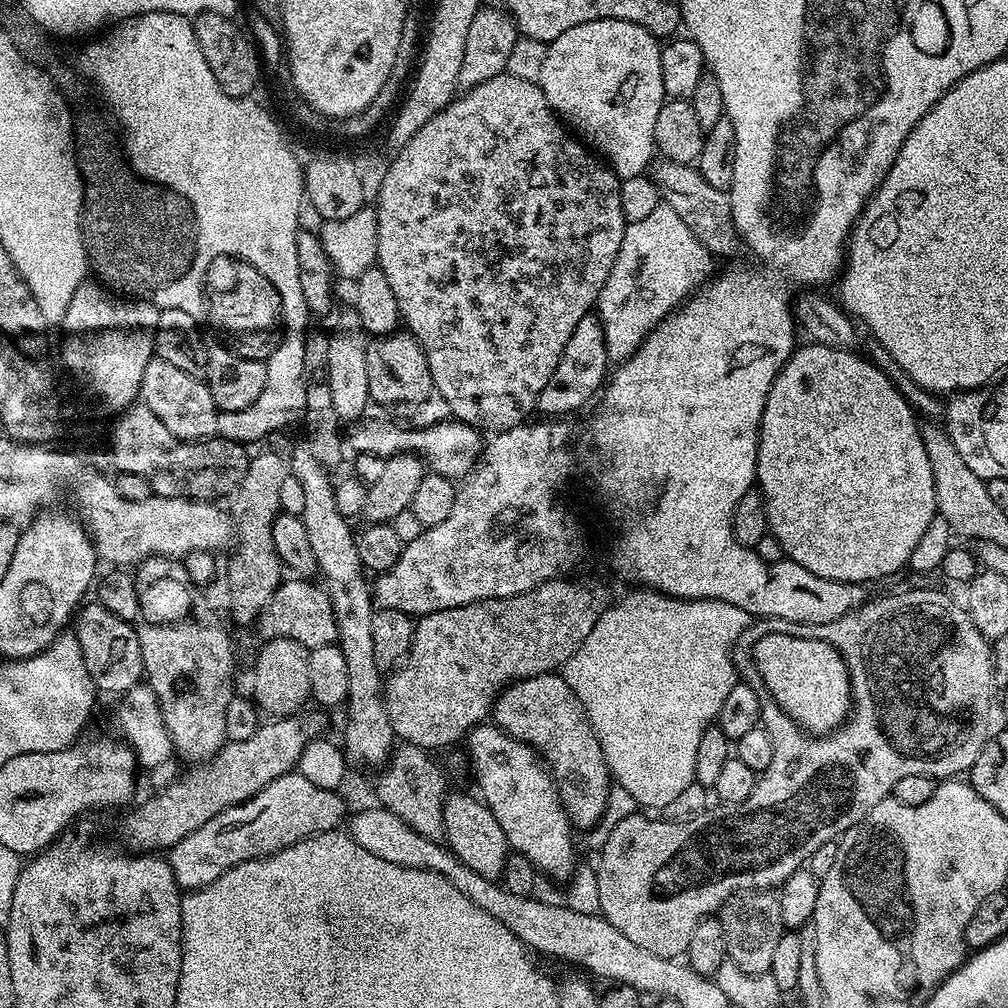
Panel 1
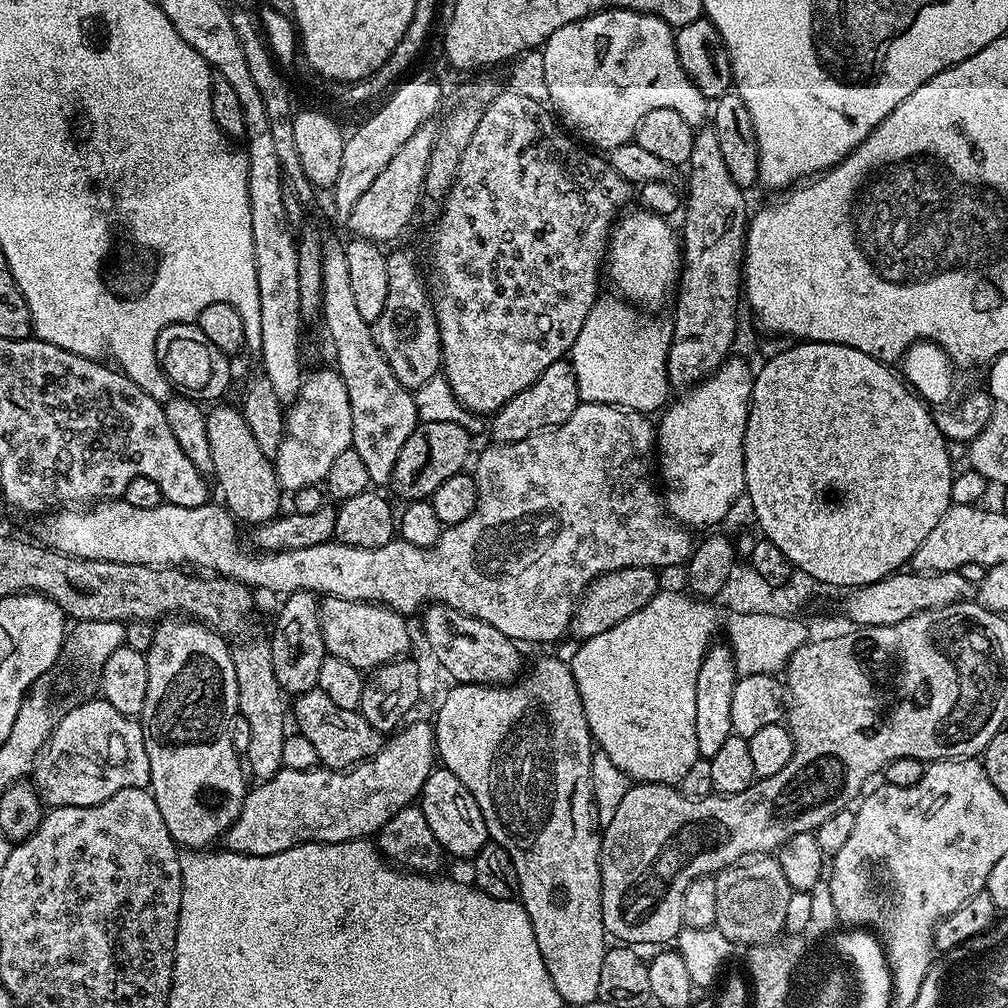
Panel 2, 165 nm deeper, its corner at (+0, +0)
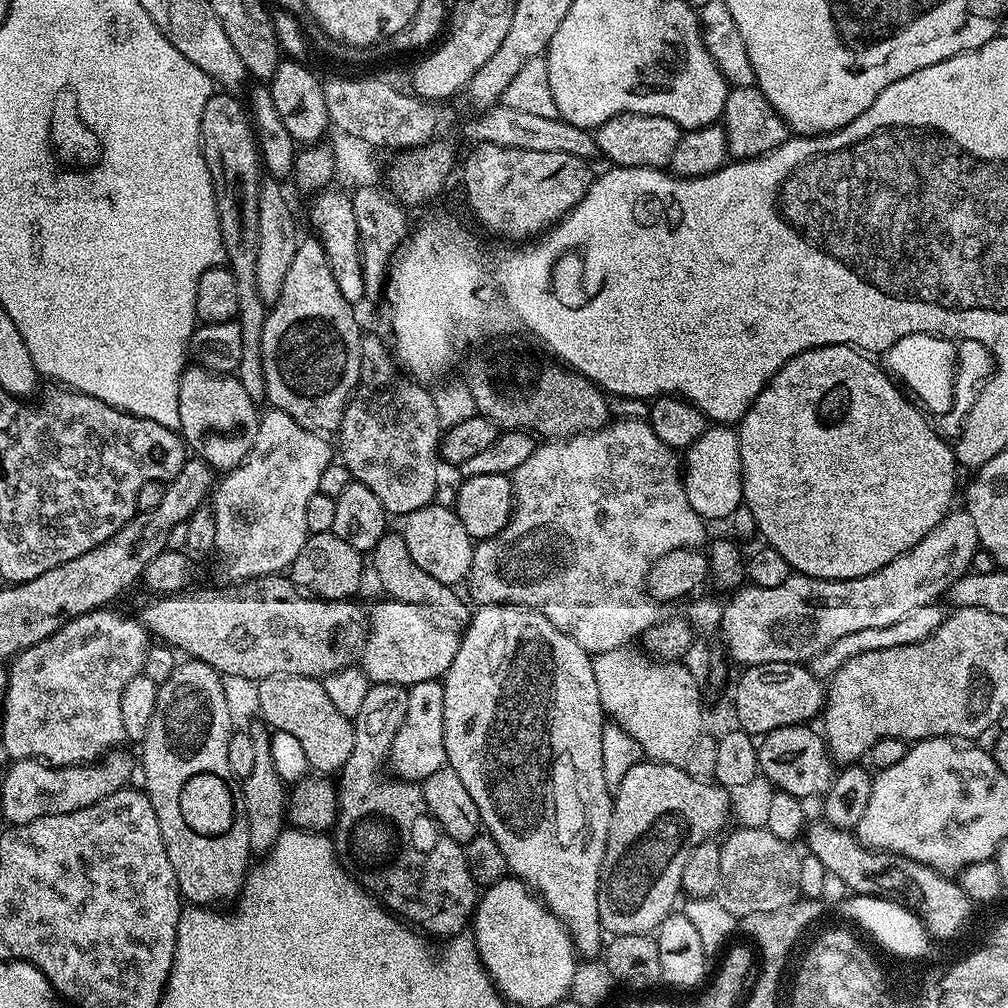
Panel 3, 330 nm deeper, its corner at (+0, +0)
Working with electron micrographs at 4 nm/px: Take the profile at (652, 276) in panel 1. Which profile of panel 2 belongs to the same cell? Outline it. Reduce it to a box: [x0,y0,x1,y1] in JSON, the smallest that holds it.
[570,294,672,414]

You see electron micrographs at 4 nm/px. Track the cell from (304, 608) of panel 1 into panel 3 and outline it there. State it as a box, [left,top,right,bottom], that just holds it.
[358,598,461,686]

